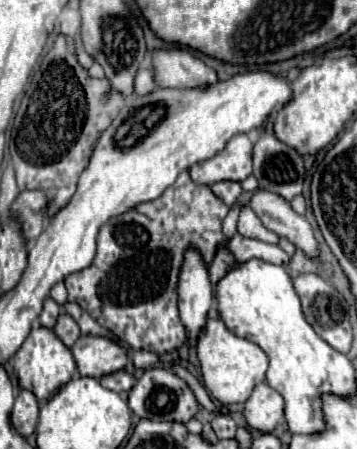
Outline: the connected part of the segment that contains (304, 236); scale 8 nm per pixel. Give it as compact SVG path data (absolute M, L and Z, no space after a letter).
M256 189L248 205L264 223L266 229L274 231L278 237L286 237L308 257L318 255L318 243L314 239L310 223L302 215L298 215L286 199L270 191Z

